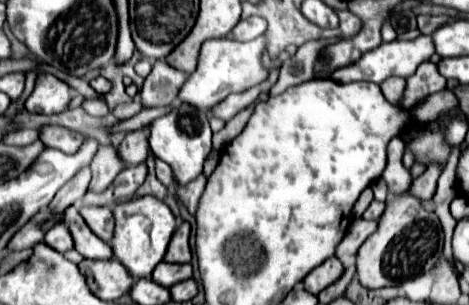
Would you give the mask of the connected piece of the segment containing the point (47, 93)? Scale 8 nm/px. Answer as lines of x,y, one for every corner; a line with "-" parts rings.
38,74
34,92
26,98
24,106
28,112
36,114
60,114
68,110
72,102
72,90
66,82
58,80
54,74

